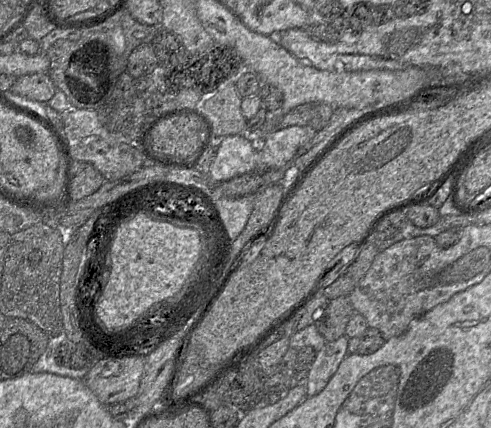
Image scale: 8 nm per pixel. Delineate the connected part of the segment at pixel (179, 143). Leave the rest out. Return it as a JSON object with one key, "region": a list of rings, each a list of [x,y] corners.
{"region":[[[174,115],[155,123],[145,144],[162,158],[188,160],[198,151],[205,138],[204,122],[193,115]]]}

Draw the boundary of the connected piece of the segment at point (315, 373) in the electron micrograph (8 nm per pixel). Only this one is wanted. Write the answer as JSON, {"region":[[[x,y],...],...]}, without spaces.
{"region":[[[345,335],[337,340],[326,342],[317,351],[316,357],[309,368],[305,383],[306,397],[319,394],[335,374],[339,364],[348,354],[348,340]]]}

